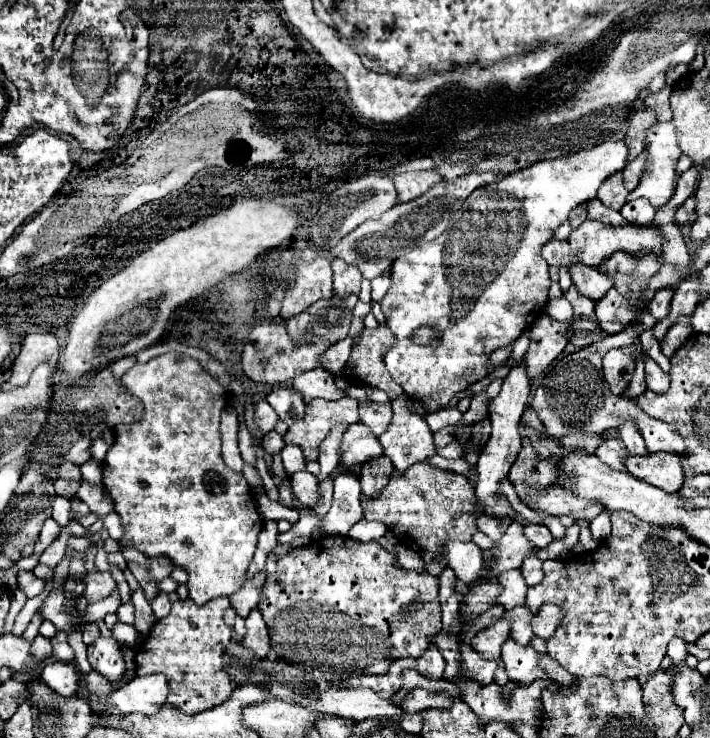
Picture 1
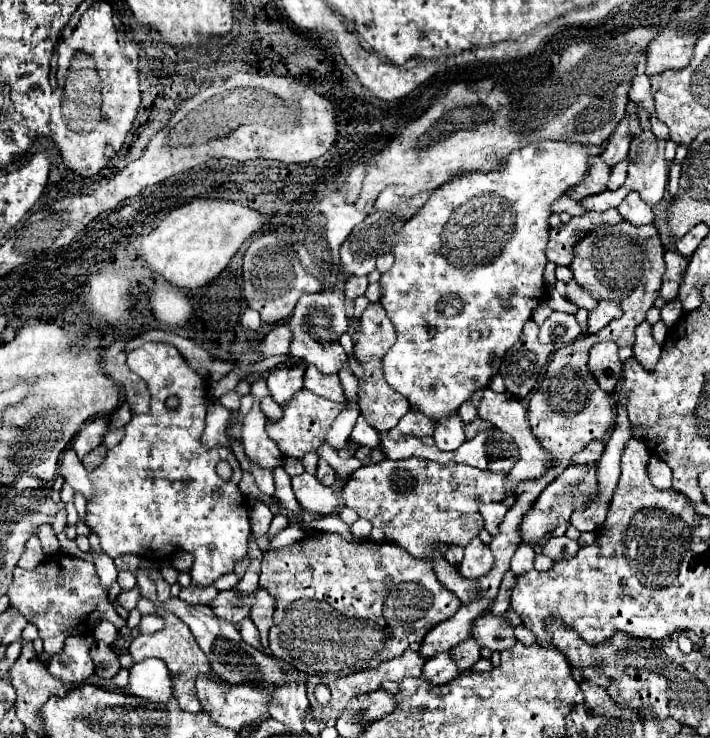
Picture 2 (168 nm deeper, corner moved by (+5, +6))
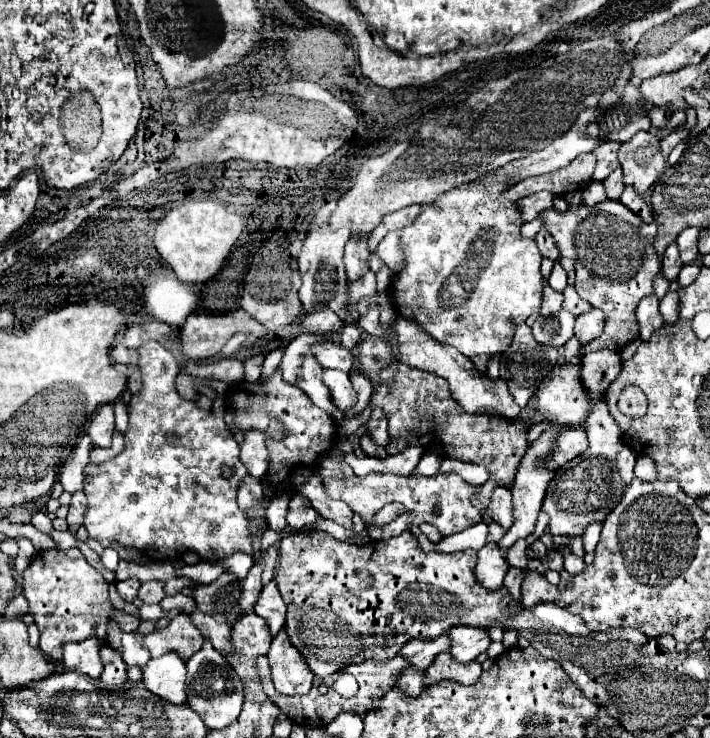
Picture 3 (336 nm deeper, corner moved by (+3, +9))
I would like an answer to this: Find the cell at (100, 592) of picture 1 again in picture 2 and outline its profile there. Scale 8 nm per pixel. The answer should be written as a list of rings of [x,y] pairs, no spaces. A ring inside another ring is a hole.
[[[68,555],[48,557],[44,563],[40,563],[32,571],[16,567],[12,585],[8,589],[8,597],[10,597],[10,605],[16,607],[30,623],[38,627],[40,639],[44,641],[44,651],[48,655],[60,653],[66,637],[92,632],[102,620],[110,621],[118,629],[126,626],[126,620],[116,612],[104,587],[100,585],[94,563],[78,557],[68,557]],[[94,611],[103,613],[103,618],[83,621],[88,618],[82,617],[88,617]]]

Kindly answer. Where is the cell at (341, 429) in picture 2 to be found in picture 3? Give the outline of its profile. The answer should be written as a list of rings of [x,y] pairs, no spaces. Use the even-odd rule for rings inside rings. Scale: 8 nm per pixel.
[[[352,370],[350,380],[352,380],[352,386],[354,386],[356,394],[358,394],[358,402],[356,402],[356,406],[354,406],[352,410],[348,410],[346,414],[354,414],[354,412],[364,410],[364,408],[368,406],[368,402],[370,402],[372,392],[374,392],[374,386],[370,386],[370,382],[366,382],[366,378],[362,378],[362,374],[358,374],[358,370]]]

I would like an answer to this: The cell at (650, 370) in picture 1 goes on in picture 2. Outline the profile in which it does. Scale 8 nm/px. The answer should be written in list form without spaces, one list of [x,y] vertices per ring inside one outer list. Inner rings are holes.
[[[648,321],[640,323],[640,327],[636,327],[636,343],[634,343],[634,357],[638,359],[638,363],[648,369],[648,371],[654,371],[656,369],[656,363],[660,359],[660,345],[652,339],[652,333],[650,333],[652,325]]]

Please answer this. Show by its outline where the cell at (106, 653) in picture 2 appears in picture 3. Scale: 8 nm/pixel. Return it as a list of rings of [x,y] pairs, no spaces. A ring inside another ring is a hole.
[[[104,646],[100,652],[102,652],[102,662],[104,662],[104,672],[100,676],[100,682],[104,686],[108,686],[110,690],[122,688],[122,684],[128,680],[128,676],[126,676],[128,666],[112,648]]]

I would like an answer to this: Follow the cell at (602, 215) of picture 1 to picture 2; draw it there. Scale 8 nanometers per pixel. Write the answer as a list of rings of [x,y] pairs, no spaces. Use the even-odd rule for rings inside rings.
[[[568,195],[560,197],[560,199],[556,201],[556,205],[552,207],[552,211],[554,211],[554,213],[562,213],[562,211],[566,211],[566,213],[570,213],[572,217],[574,217],[574,215],[580,215],[580,213],[588,213],[588,209],[580,205],[580,201],[576,201],[576,199],[568,197]]]

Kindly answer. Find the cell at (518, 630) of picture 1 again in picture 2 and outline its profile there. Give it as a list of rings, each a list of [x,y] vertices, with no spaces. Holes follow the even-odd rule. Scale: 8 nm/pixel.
[[[484,613],[480,619],[476,619],[476,625],[472,627],[472,637],[492,651],[502,651],[512,645],[516,645],[514,637],[514,625],[508,621],[506,615],[490,615]]]

